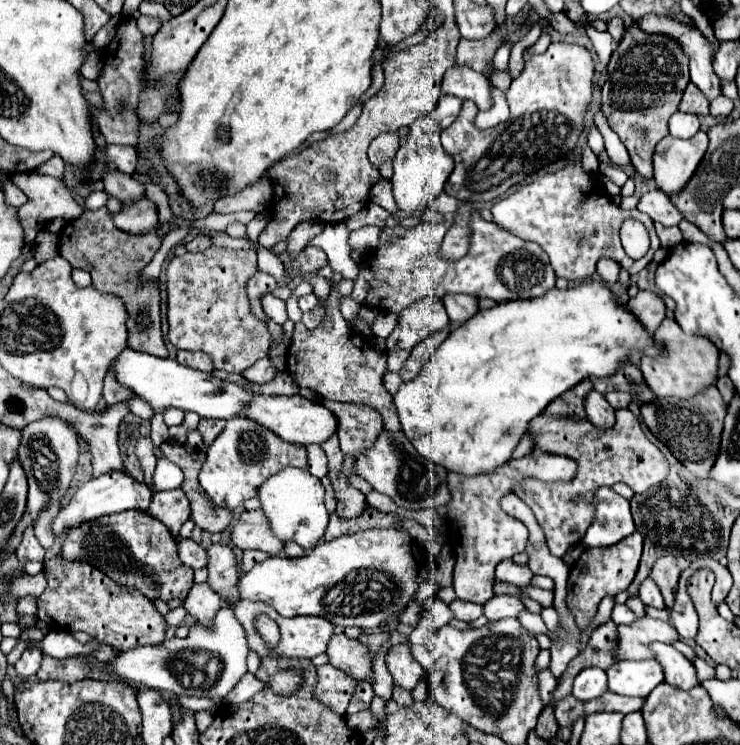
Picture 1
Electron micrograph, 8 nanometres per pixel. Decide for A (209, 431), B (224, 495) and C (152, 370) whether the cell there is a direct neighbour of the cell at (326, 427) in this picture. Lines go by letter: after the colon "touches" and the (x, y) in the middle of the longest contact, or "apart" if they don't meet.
A: apart
B: touches (272, 431)
C: touches (248, 406)

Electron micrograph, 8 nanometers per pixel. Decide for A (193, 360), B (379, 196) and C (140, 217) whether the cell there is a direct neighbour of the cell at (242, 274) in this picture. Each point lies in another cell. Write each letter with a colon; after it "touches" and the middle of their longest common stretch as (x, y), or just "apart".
A: touches (200, 351)
B: apart
C: apart

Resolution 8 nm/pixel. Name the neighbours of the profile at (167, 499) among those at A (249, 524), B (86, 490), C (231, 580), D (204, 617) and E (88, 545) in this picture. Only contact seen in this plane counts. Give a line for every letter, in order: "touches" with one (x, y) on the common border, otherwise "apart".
A: apart
B: touches (151, 501)
C: apart
D: apart
E: touches (161, 522)

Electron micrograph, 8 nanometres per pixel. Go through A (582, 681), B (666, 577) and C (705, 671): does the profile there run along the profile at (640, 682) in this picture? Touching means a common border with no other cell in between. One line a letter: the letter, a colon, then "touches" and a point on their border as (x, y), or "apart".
A: touches (607, 679)
B: apart
C: apart

